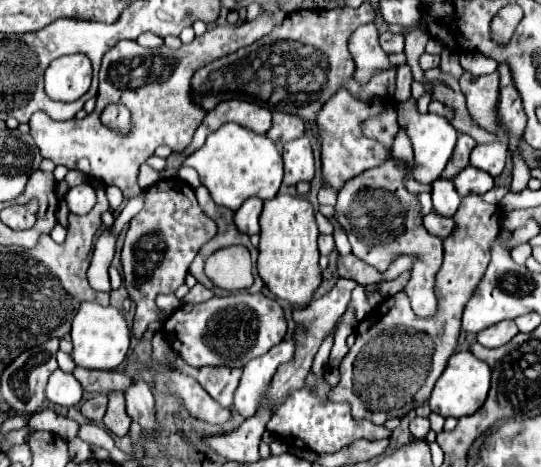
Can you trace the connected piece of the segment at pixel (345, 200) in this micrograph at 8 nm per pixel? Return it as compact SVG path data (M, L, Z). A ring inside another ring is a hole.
M384 162L384 166L376 166L344 182L338 194L334 216L348 234L352 254L356 254L366 264L378 268L380 272L388 270L388 266L394 262L396 256L414 254L416 262L412 266L412 278L406 284L404 292L410 296L416 314L432 316L436 312L434 278L442 266L442 256L444 256L442 240L430 236L424 230L416 196L406 190L404 170L398 168L396 162ZM360 226L370 226L370 228L360 228Z

